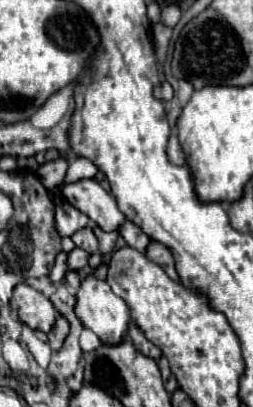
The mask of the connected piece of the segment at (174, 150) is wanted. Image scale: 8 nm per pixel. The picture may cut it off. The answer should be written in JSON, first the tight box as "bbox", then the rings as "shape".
{"bbox":[166,135,186,165],"shape":[[[176,135],[170,137],[166,153],[168,153],[168,159],[170,159],[174,165],[186,165],[186,157],[184,157],[184,151],[182,151],[182,147],[180,147]]]}

